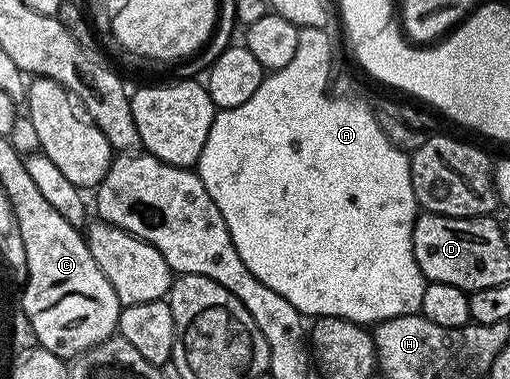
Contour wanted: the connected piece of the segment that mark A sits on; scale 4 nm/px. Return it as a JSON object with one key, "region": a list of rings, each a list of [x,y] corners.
{"region":[[[324,27],[301,28],[292,61],[288,61],[284,69],[276,69],[265,76],[264,83],[268,90],[252,93],[252,97],[248,97],[244,105],[223,107],[215,114],[212,129],[208,129],[208,141],[204,141],[204,153],[200,153],[196,170],[204,181],[204,189],[208,189],[212,201],[216,201],[216,209],[220,209],[228,225],[230,236],[236,245],[236,253],[240,253],[240,261],[244,261],[244,265],[248,265],[253,275],[264,285],[268,285],[268,289],[280,293],[284,301],[292,301],[292,305],[296,305],[296,309],[304,317],[327,315],[361,325],[377,325],[389,319],[421,312],[428,280],[422,276],[420,265],[416,265],[416,253],[412,249],[414,220],[418,218],[420,208],[416,193],[412,189],[410,155],[397,148],[385,135],[384,129],[377,121],[375,108],[369,102],[362,107],[358,107],[358,103],[330,103],[330,99],[322,95],[326,59],[331,59],[336,54],[330,33]]]}

